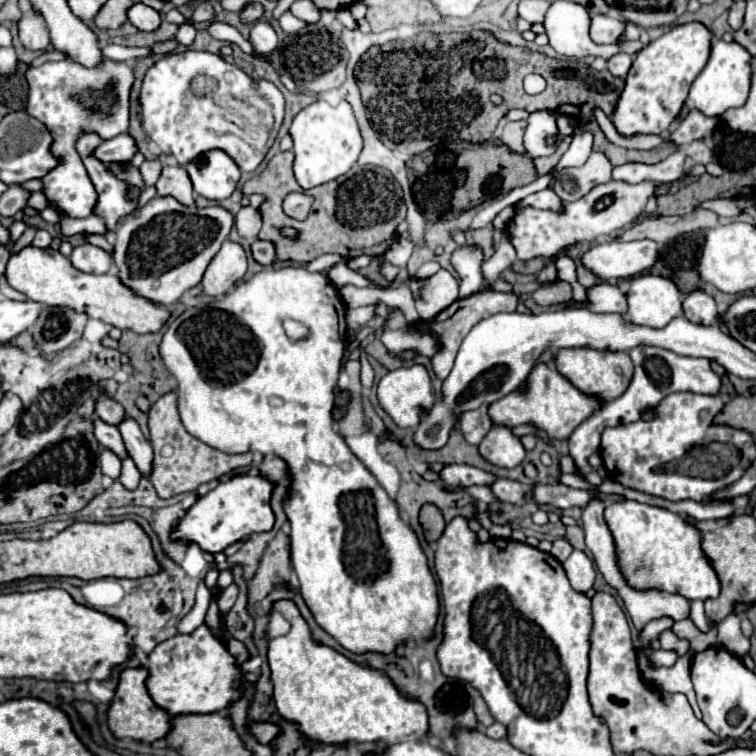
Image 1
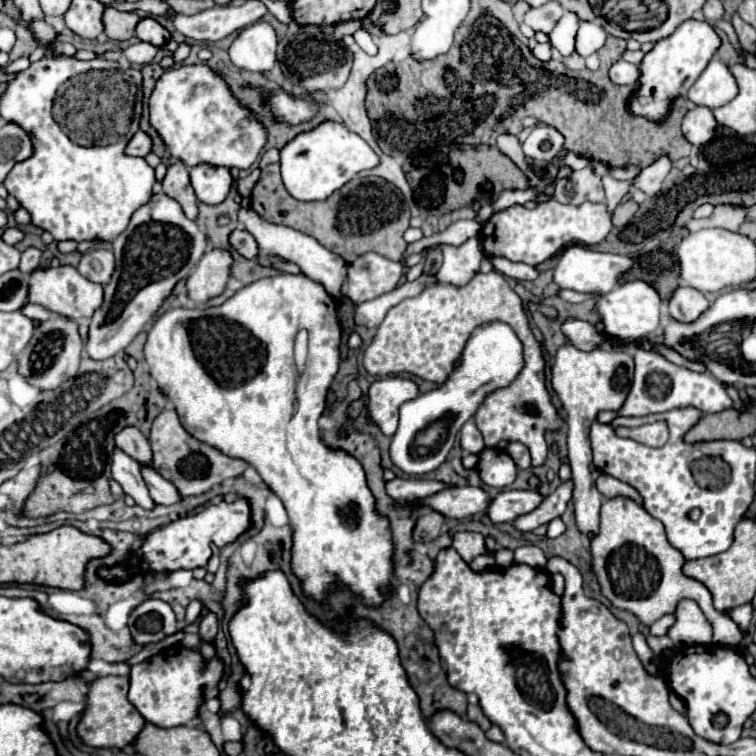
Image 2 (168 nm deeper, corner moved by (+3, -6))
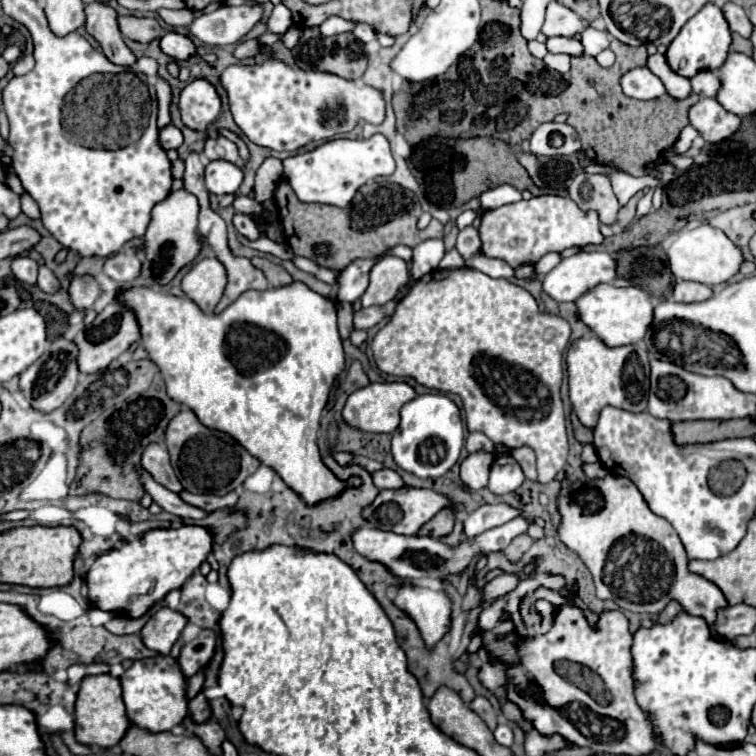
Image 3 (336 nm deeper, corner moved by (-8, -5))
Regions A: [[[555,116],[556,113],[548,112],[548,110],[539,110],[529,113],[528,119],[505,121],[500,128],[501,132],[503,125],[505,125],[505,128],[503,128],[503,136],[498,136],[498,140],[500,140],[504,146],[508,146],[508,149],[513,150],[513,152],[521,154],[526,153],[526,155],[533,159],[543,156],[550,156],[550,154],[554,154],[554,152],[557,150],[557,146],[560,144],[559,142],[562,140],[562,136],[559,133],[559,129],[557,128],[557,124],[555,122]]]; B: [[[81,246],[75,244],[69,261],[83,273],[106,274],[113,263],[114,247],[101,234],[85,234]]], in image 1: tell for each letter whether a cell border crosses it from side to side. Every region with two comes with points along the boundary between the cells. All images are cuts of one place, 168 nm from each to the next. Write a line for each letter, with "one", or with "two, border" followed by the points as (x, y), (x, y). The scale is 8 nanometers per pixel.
A: two, border (528, 119), (523, 134), (523, 147), (526, 152)
B: two, border (82, 241), (96, 245), (111, 255)

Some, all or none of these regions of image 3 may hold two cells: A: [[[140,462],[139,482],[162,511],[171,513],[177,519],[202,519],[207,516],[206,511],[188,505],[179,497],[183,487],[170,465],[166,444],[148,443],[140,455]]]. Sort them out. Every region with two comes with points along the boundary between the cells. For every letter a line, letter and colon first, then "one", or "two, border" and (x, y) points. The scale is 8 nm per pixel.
A: two, border (142, 468), (157, 482), (177, 493)

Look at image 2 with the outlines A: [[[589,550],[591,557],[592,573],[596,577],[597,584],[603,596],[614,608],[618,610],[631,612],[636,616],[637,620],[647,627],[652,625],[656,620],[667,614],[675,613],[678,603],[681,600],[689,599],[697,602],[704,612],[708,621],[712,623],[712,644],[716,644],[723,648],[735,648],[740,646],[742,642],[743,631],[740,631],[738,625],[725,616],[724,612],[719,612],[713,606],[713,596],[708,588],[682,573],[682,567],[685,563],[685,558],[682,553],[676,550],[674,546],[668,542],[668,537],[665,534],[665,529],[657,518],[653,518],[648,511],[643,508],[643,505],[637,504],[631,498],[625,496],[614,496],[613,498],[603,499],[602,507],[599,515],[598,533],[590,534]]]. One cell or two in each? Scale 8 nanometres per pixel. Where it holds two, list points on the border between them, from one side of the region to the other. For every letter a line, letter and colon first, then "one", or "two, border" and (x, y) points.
A: one

